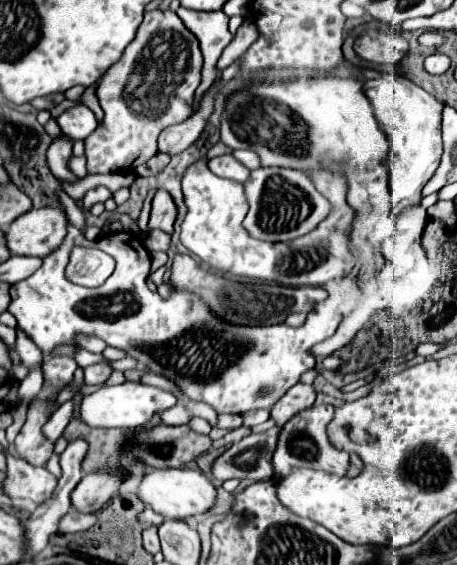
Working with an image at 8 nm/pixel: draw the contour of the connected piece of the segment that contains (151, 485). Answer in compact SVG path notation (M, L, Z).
M153 469L143 475L139 487L137 487L137 497L145 503L151 505L153 511L171 517L171 519L187 519L195 515L203 515L209 507L215 505L215 487L211 481L201 473L193 469Z

